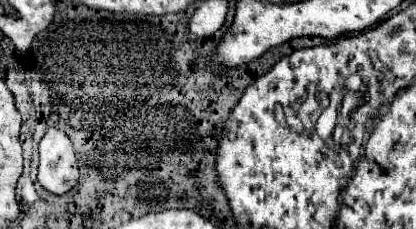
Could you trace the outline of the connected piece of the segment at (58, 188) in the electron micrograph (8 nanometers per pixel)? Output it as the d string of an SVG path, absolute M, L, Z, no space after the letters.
M49 128L39 144L39 184L55 194L67 194L79 180L77 158L71 140L57 128Z

